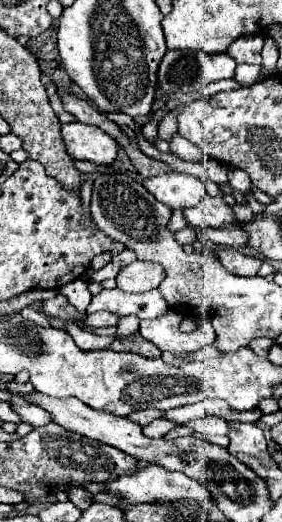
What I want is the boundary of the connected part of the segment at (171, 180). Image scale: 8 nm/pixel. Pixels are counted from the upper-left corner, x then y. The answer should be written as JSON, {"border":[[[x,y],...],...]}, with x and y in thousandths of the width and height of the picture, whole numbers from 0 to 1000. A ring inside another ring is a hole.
{"border":[[[628,328],[571,331],[557,339],[500,339],[493,331],[461,335],[514,362],[528,362],[528,370],[557,377],[557,385],[578,385],[613,400],[656,400],[699,393],[699,385],[713,385],[727,374],[720,351],[691,335],[628,331]]]}

